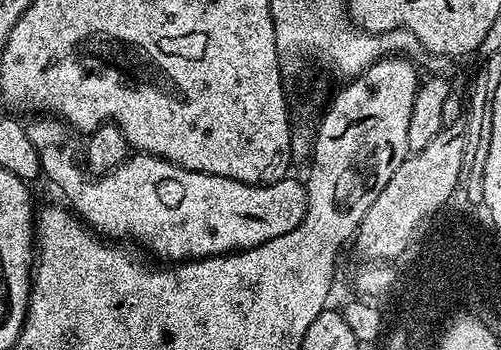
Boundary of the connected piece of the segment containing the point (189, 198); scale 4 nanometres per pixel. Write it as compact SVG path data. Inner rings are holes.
M48 114L38 115L30 120L33 121L28 121L27 131L31 144L39 154L44 179L57 184L58 190L69 199L68 207L94 233L114 242L132 242L146 253L154 252L158 261L201 260L205 256L224 256L230 252L240 252L243 248L254 248L263 242L271 242L271 238L279 238L279 234L295 230L295 226L299 226L299 222L303 222L305 217L305 184L293 180L294 178L286 178L274 184L244 184L231 178L192 172L158 156L144 154L130 155L115 170L106 172L103 176L94 176L83 163L83 144L78 133L64 120Z

